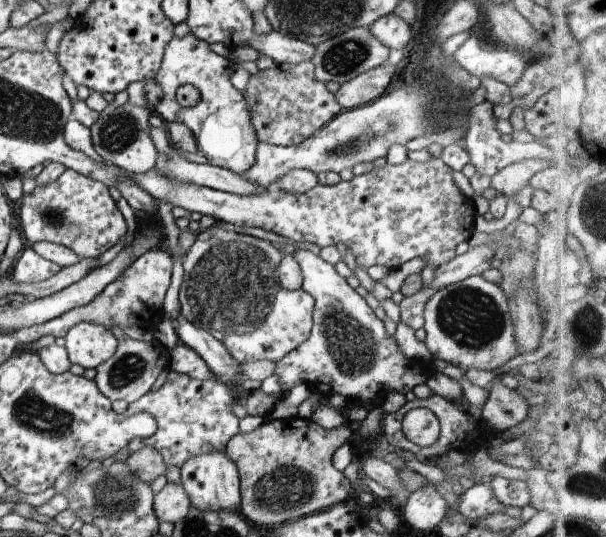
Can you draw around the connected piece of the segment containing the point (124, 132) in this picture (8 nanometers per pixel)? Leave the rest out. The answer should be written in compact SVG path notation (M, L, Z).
M130 102L120 107L115 107L109 103L107 107L99 114L97 121L90 127L95 151L109 164L129 174L144 174L156 167L158 152L149 136L149 117L153 115L153 110L149 107L137 107Z

